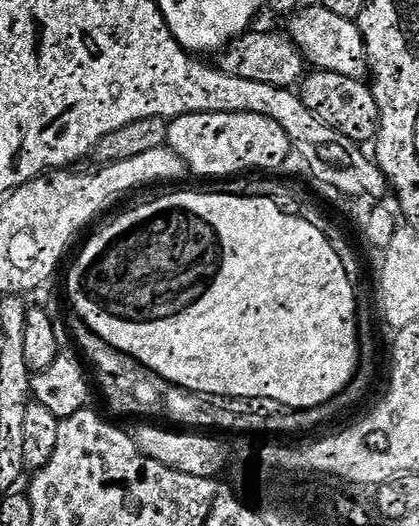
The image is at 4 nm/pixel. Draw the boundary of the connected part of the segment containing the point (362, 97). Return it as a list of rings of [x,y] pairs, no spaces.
[[[313,69],[305,73],[298,86],[300,100],[324,125],[342,133],[350,140],[359,143],[371,143],[376,137],[376,128],[380,123],[378,106],[372,96],[372,89],[359,78],[342,76],[338,72],[326,72]]]

